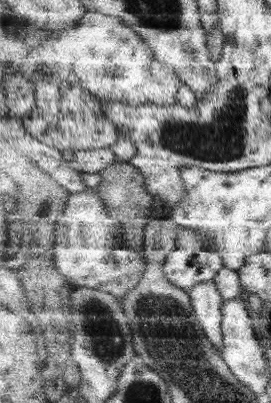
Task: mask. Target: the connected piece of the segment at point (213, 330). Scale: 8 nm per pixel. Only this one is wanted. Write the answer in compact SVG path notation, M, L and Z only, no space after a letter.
M204 281L194 286L189 294L206 336L221 353L224 348L221 309L225 301L221 291L214 281Z

